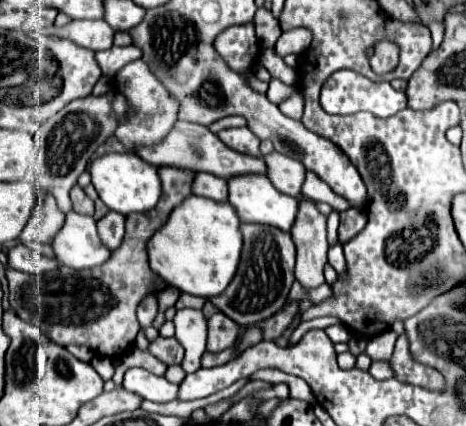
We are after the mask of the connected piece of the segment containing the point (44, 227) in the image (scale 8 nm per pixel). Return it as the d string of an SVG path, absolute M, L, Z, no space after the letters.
M48 195L42 203L36 205L34 215L30 217L24 231L20 233L20 243L26 245L30 241L38 241L50 245L58 229L62 229L62 225L64 225L64 213L56 207L54 197Z

